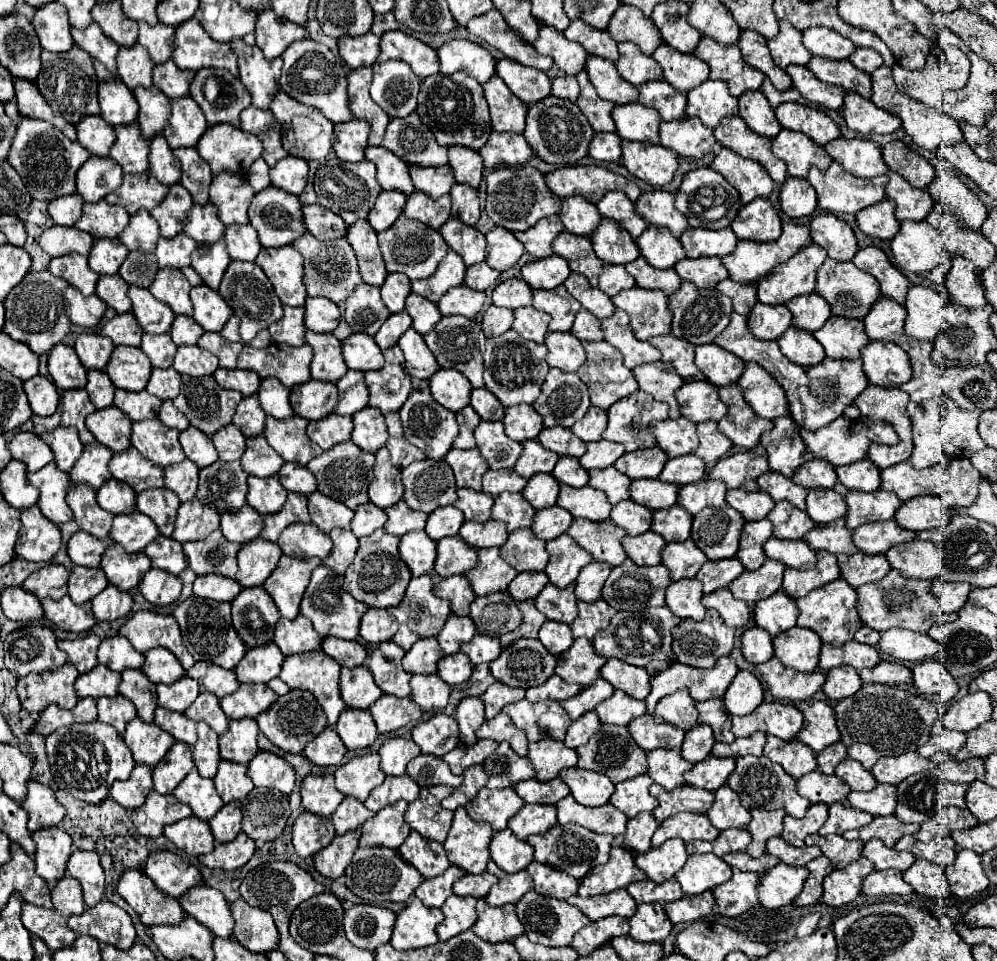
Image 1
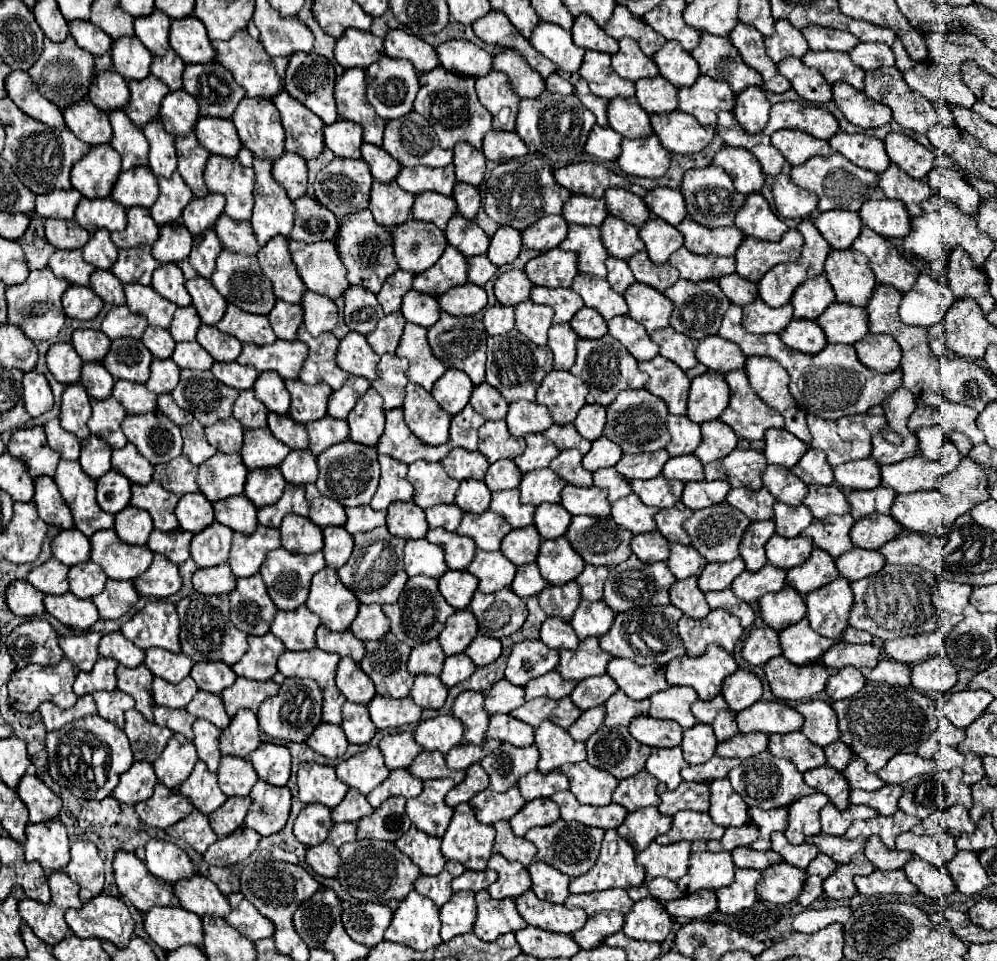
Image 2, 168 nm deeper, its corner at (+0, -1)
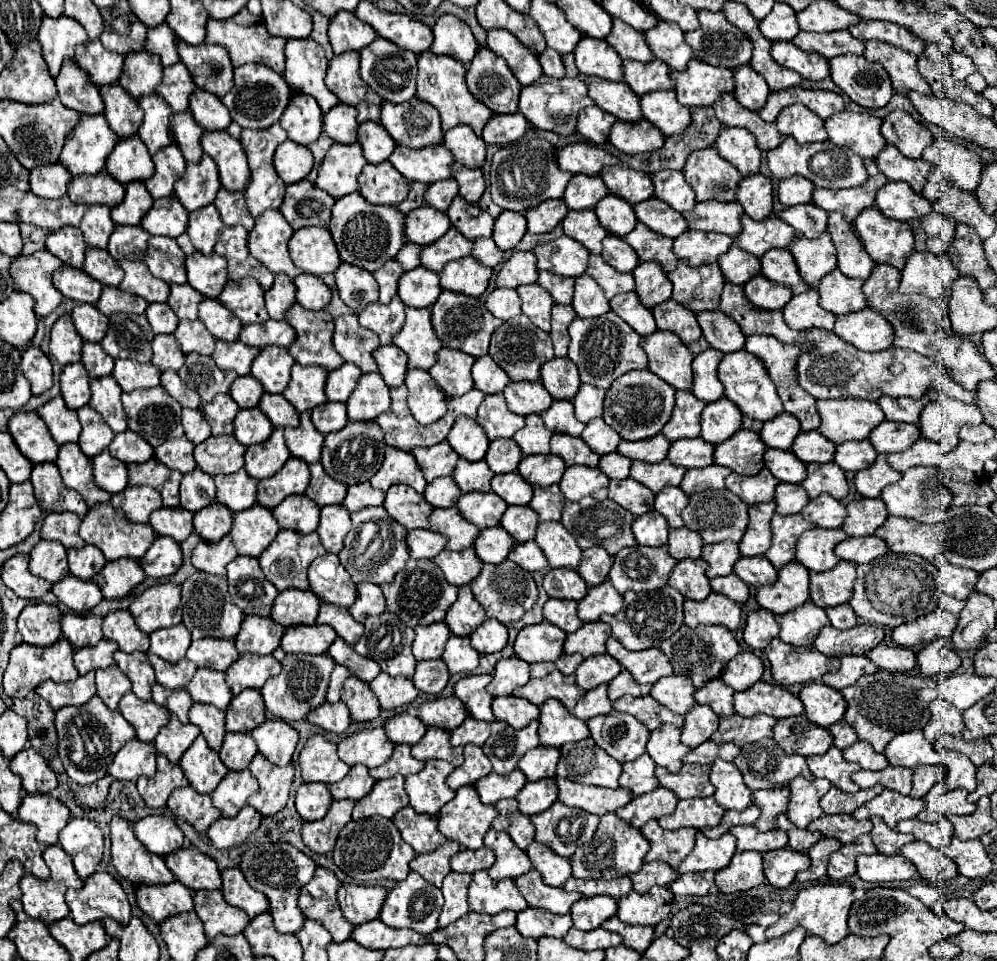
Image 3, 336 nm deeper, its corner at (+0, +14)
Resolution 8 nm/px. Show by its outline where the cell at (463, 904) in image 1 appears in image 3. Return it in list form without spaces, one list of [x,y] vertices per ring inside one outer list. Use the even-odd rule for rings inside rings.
[[[450,872],[442,882],[442,894],[444,894],[444,906],[438,918],[440,928],[456,922],[460,916],[468,914],[468,884],[472,880],[472,874],[458,874]]]

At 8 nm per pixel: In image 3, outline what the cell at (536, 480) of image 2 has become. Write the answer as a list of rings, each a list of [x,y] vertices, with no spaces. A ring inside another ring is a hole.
[[[554,454],[524,456],[520,460],[520,466],[518,466],[518,474],[528,484],[540,486],[540,488],[558,484],[560,478],[562,478],[562,474],[564,474],[564,470],[566,470],[564,460],[560,456],[554,456]]]

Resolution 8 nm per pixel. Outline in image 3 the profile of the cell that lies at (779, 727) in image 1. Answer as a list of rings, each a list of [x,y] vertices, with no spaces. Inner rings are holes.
[[[756,682],[752,688],[734,694],[734,710],[744,718],[752,718],[754,714],[768,714],[774,718],[798,716],[804,712],[802,700],[788,692],[782,686]]]

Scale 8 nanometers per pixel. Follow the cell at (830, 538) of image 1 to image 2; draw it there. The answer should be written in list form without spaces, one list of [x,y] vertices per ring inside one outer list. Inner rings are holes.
[[[830,515],[824,519],[814,519],[802,535],[812,537],[814,545],[828,551],[832,557],[840,557],[842,553],[854,549],[850,541],[850,527],[854,525],[852,515]]]

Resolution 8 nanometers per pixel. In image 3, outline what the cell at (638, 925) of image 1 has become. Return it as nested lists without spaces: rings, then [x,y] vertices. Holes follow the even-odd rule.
[[[632,890],[628,896],[618,900],[618,914],[616,916],[626,924],[656,926],[668,914],[670,914],[670,904],[664,902],[660,896],[654,896],[650,892],[638,894]]]

